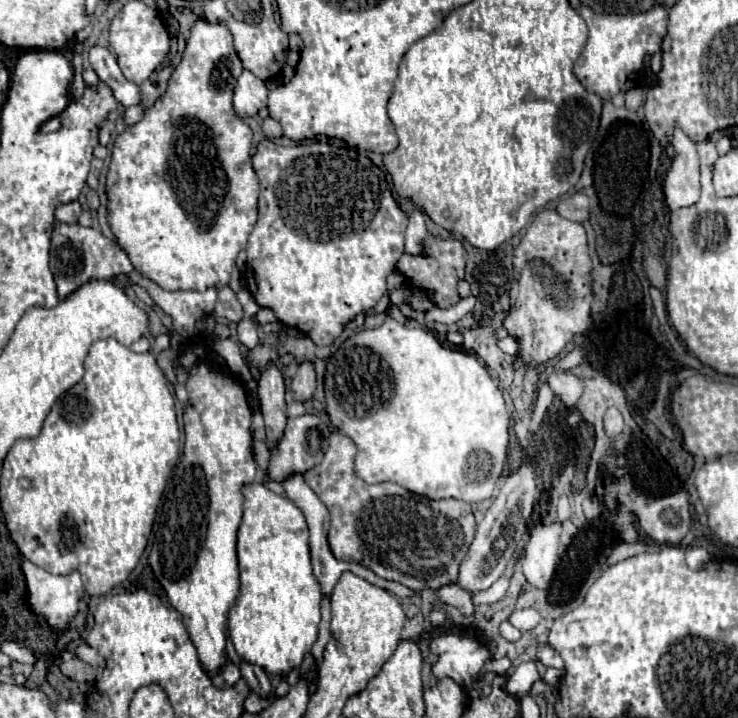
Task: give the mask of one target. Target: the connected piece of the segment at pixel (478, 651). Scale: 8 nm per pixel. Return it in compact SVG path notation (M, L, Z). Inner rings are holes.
M444 634L432 640L432 650L438 654L438 660L432 668L436 678L452 678L462 688L468 688L472 680L480 674L486 660L490 660L490 652L486 646L476 642L474 638Z

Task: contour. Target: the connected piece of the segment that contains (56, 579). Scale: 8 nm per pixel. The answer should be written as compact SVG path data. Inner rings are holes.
M24 560L24 576L28 580L28 600L50 626L62 630L76 616L82 600L82 580L78 572L68 576L52 576L32 562Z

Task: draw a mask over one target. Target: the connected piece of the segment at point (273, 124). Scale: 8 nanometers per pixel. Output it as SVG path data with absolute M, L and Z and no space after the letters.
M266 118L266 120L262 122L262 132L264 132L268 138L280 138L280 136L282 136L280 124L278 124L276 120L272 120L272 118Z

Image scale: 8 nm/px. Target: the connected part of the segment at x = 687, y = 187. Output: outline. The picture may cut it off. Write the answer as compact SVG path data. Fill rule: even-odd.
M676 128L674 140L676 156L672 160L672 168L664 180L666 204L670 210L678 210L684 206L696 204L700 198L700 170L698 170L698 152L692 140L684 136Z

